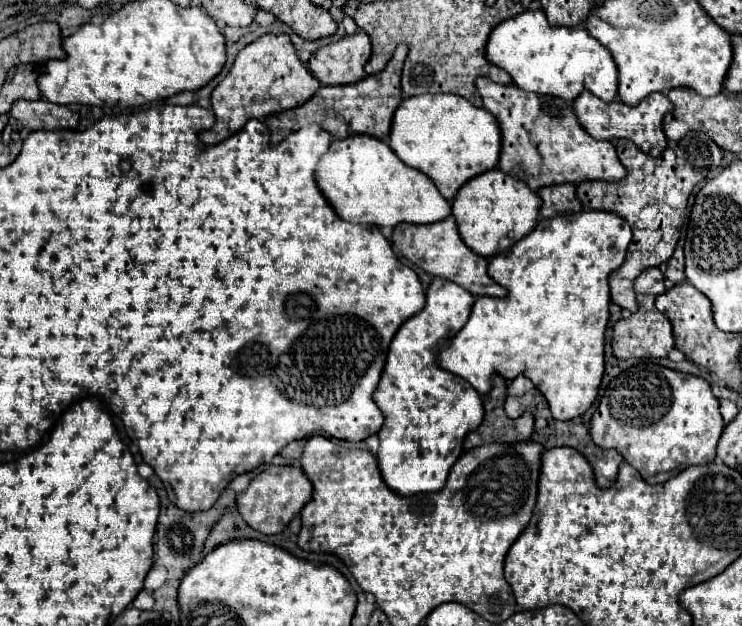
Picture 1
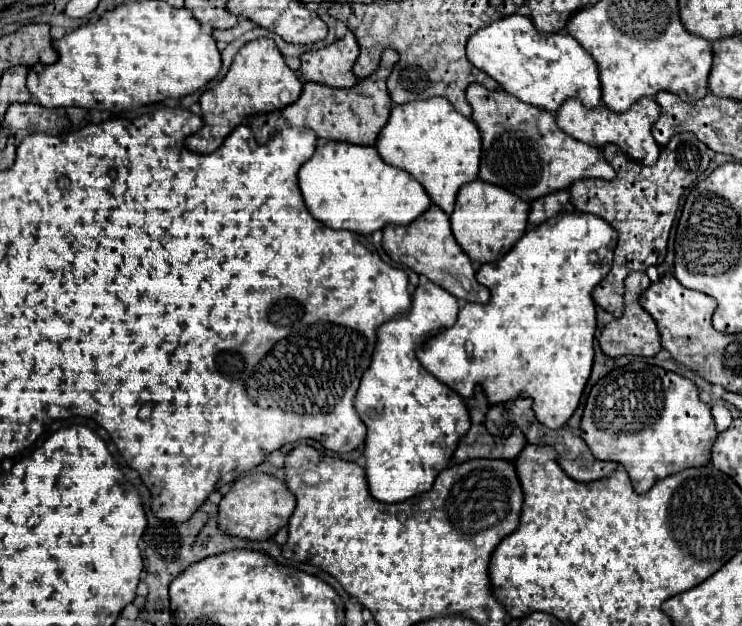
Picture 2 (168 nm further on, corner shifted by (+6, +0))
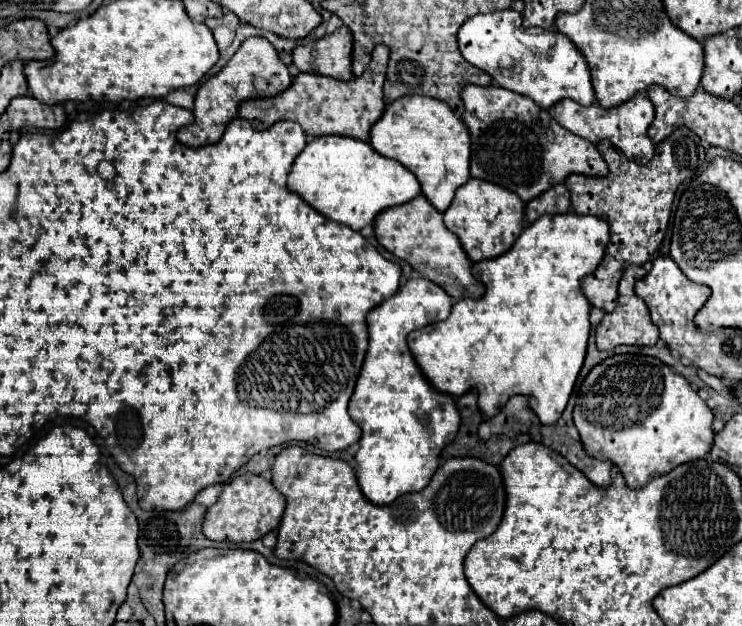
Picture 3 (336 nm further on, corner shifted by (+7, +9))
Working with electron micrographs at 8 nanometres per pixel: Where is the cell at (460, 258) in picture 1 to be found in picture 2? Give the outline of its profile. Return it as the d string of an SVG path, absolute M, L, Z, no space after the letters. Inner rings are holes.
M432 205L424 215L420 215L410 225L384 227L382 245L392 261L396 261L404 267L410 267L418 275L426 275L432 283L444 287L458 299L470 301L470 303L488 303L490 301L490 291L476 281L476 271L472 267L472 261L456 243L452 229L450 229L450 219L438 205Z

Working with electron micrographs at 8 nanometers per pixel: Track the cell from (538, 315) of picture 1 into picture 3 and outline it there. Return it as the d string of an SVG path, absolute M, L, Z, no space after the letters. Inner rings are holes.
M567 212L567 214L559 214L559 216L541 216L537 222L533 222L529 228L525 228L519 236L519 240L511 246L509 252L505 252L503 256L495 258L495 260L483 260L479 264L473 264L473 274L485 284L485 294L483 298L479 300L459 300L455 302L451 314L447 320L443 322L435 322L435 324L429 324L421 330L413 330L409 336L407 336L407 342L409 342L409 350L419 366L419 370L423 372L423 376L427 378L427 382L439 390L439 392L447 392L451 396L461 396L465 394L467 390L471 388L477 388L479 392L479 410L483 416L487 418L493 418L497 416L497 412L505 406L505 402L515 396L515 394L523 394L529 398L529 408L537 414L537 418L543 422L543 424L555 424L559 418L561 418L561 412L565 410L567 406L567 400L573 392L573 386L575 386L575 380L577 380L577 374L583 366L583 360L585 360L585 350L587 350L587 338L589 338L589 330L591 330L591 324L589 324L589 310L591 310L591 304L587 302L585 294L581 292L581 280L583 276L595 272L595 268L599 266L599 262L603 260L605 256L605 248L607 248L607 240L609 240L609 228L607 224L603 224L603 220L595 218L595 216L579 216L579 214L573 214L573 212Z

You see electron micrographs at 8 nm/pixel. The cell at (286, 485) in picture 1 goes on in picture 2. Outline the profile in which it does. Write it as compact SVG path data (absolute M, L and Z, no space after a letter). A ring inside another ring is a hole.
M248 473L234 481L232 489L222 497L218 511L218 525L228 535L238 535L244 539L270 539L280 527L284 527L294 513L296 497L282 479L266 473Z

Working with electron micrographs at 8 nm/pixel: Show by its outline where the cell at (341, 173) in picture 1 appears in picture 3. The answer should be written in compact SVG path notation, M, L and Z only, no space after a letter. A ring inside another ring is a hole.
M317 136L309 140L293 164L289 188L319 214L357 232L369 226L381 210L405 204L419 194L419 182L407 168L377 154L367 142L347 136Z

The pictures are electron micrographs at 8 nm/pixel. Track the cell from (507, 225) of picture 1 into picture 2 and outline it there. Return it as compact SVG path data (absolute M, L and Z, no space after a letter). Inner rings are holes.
M476 179L466 183L458 191L456 207L454 207L454 213L450 215L452 233L458 245L472 261L476 263L498 261L524 235L526 223L528 223L528 211L530 211L530 205L520 197L516 197L514 193L498 185L486 183L482 179Z

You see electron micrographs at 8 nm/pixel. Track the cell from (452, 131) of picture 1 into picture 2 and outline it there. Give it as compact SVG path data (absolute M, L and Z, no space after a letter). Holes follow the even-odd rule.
M432 97L394 105L388 123L378 135L376 149L388 165L408 171L426 189L432 203L450 215L458 189L478 179L482 135L476 123L458 113L448 99Z

